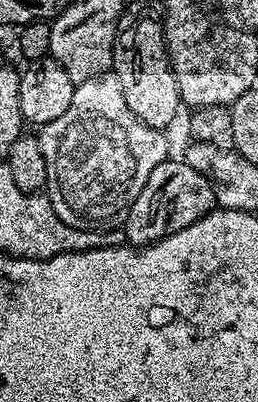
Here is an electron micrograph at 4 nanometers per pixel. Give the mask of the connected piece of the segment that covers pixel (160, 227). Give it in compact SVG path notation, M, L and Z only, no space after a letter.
M166 158L165 162L151 169L151 177L147 177L147 185L143 185L143 193L135 197L131 209L123 224L123 232L134 247L145 247L149 243L157 243L163 237L175 233L179 229L187 229L195 221L214 210L213 187L203 177L203 173L195 173L191 165L180 158Z

